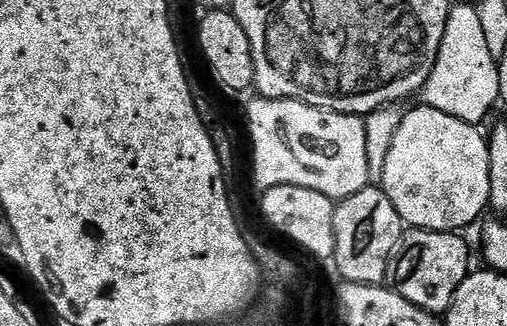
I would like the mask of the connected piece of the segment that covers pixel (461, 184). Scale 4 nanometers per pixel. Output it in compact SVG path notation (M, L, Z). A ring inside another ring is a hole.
M418 106L404 114L389 145L381 189L408 228L462 232L462 227L480 222L479 214L488 210L491 201L487 139L474 123Z

